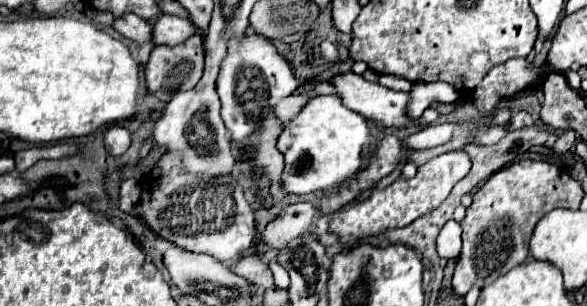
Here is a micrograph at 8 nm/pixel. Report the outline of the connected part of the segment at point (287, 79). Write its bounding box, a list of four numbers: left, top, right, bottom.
[217,34,299,208]

